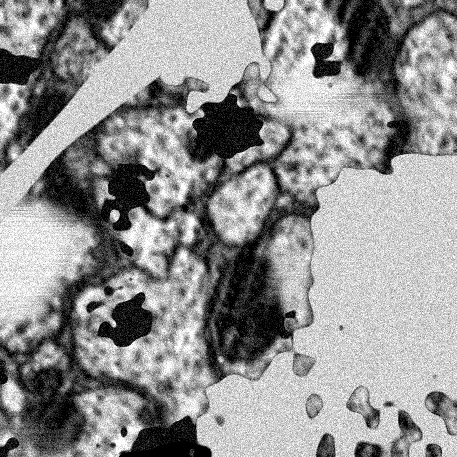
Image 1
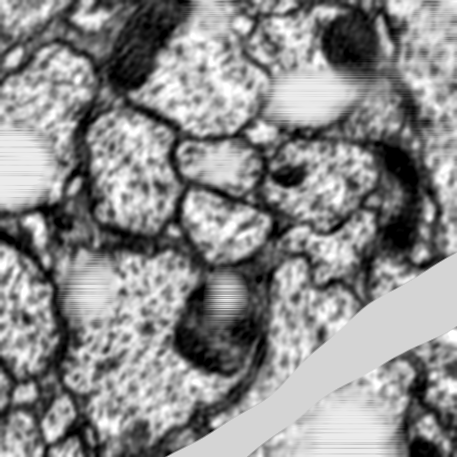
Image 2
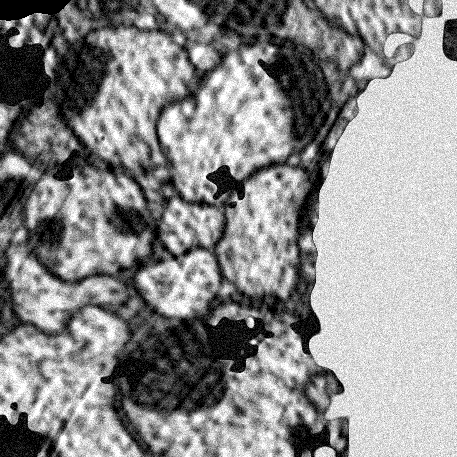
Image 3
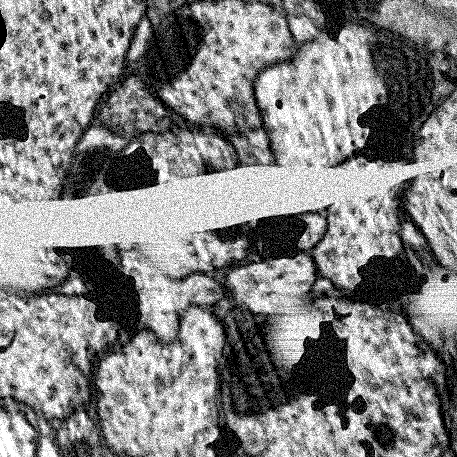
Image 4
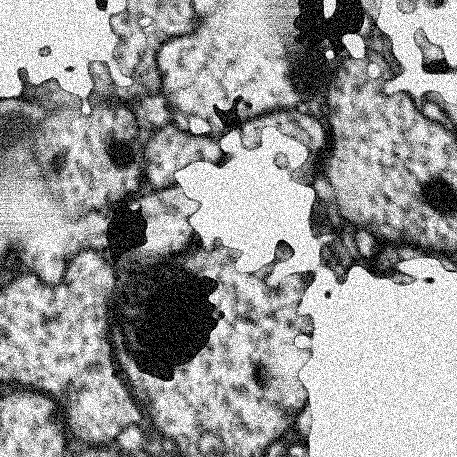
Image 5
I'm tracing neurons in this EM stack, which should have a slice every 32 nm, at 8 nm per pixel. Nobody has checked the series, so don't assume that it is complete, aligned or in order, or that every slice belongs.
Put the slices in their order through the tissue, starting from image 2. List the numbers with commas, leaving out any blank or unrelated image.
2, 1, 5, 4, 3

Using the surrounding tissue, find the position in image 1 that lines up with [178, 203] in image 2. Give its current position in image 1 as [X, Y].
[277, 177]

